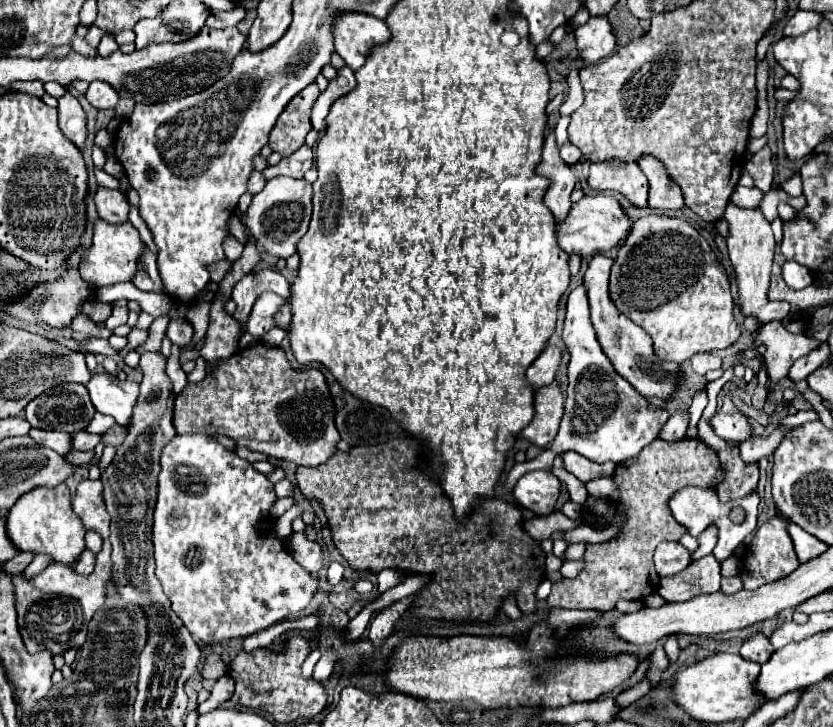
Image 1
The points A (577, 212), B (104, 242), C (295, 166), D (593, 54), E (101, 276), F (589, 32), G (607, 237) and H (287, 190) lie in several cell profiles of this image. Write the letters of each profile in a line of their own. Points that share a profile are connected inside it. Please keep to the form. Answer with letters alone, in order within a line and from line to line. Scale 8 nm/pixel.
A G
B E
C
D F
H

